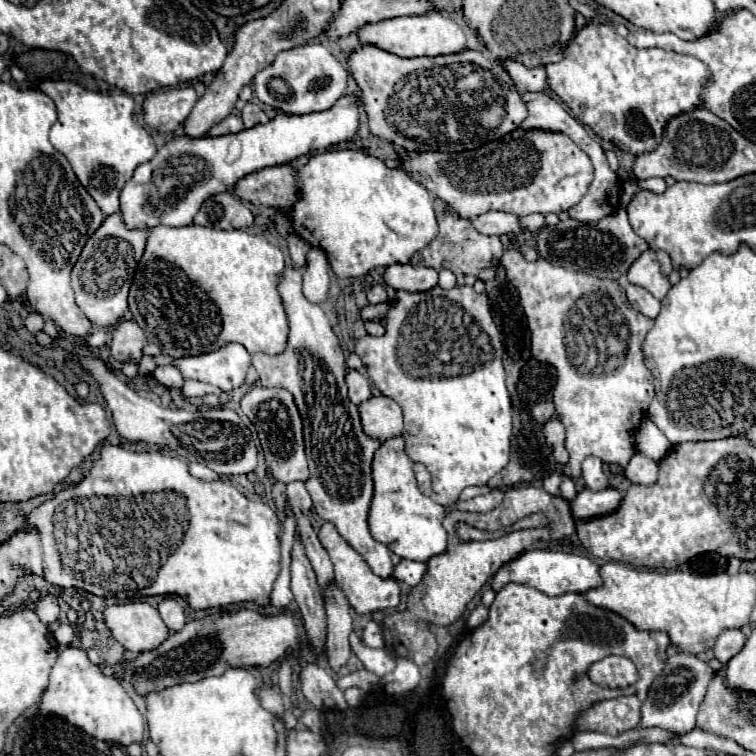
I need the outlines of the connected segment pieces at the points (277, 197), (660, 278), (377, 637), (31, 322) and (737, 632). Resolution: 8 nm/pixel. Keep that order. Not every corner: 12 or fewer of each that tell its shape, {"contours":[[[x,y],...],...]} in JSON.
{"contours":[[[274,165],[244,175],[232,191],[254,205],[290,207],[294,169]],[[646,249],[628,269],[628,281],[664,299],[670,289],[656,253]],[[370,619],[362,631],[368,647],[384,647],[382,625]],[[37,312],[24,319],[28,333],[36,335],[42,331],[44,319]],[[742,629],[720,633],[714,653],[728,663],[746,643]]]}

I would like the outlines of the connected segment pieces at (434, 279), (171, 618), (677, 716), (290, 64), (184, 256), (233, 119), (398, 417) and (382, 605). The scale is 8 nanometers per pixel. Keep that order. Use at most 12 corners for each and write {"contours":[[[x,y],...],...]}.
{"contours":[[[390,265],[384,281],[410,293],[438,283],[430,267]],[[176,599],[158,605],[162,621],[170,631],[180,631],[186,623],[182,605]],[[668,657],[642,703],[640,727],[696,727],[714,669]],[[322,43],[280,51],[252,85],[284,113],[330,109],[346,67]],[[150,229],[128,307],[162,355],[288,339],[264,235]],[[228,115],[206,135],[218,137],[244,129],[240,117]],[[384,395],[358,405],[362,429],[380,443],[402,435],[402,409]],[[324,523],[318,539],[336,585],[356,613],[400,603],[396,579],[380,579]]]}

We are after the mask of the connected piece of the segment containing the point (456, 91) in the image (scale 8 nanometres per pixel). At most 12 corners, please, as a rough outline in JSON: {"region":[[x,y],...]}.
{"region":[[482,51],[348,55],[370,131],[478,149],[528,115]]}

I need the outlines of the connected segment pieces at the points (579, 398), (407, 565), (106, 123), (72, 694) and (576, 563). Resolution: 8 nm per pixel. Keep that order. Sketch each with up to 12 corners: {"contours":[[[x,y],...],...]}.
{"contours":[[[502,255],[580,479],[626,467],[654,321],[624,287]],[[402,559],[394,569],[398,581],[418,585],[426,563]],[[42,81],[54,149],[104,215],[154,139],[134,99]],[[68,645],[38,713],[122,747],[146,721],[116,677]],[[526,551],[504,563],[492,589],[522,583],[544,595],[600,587],[588,557]]]}

